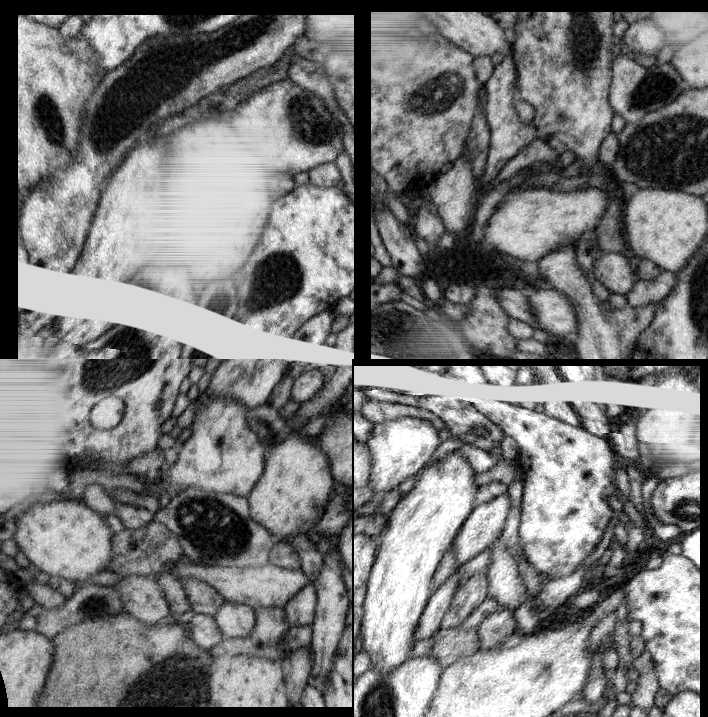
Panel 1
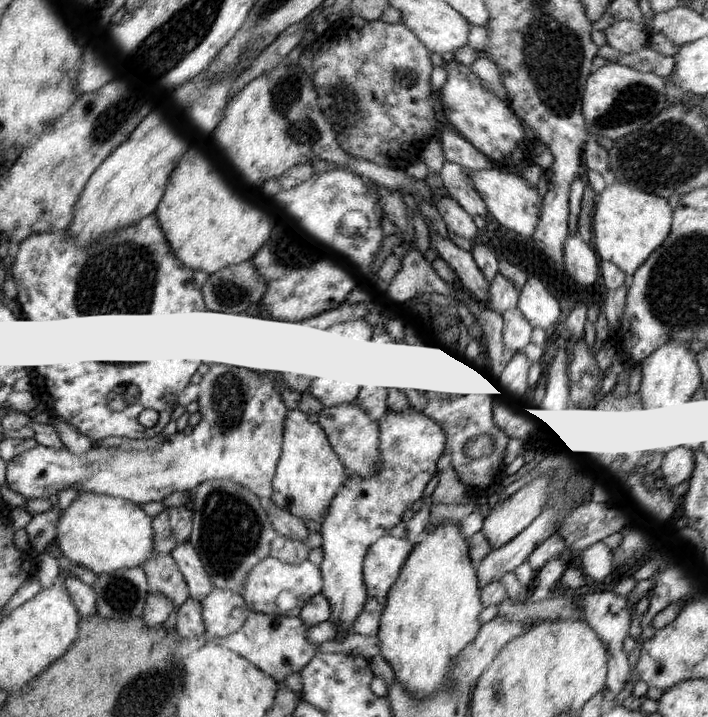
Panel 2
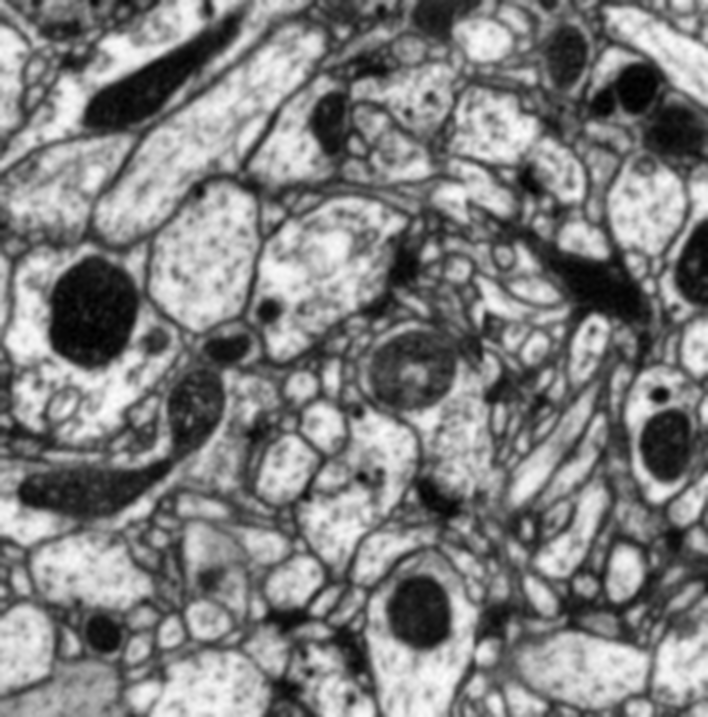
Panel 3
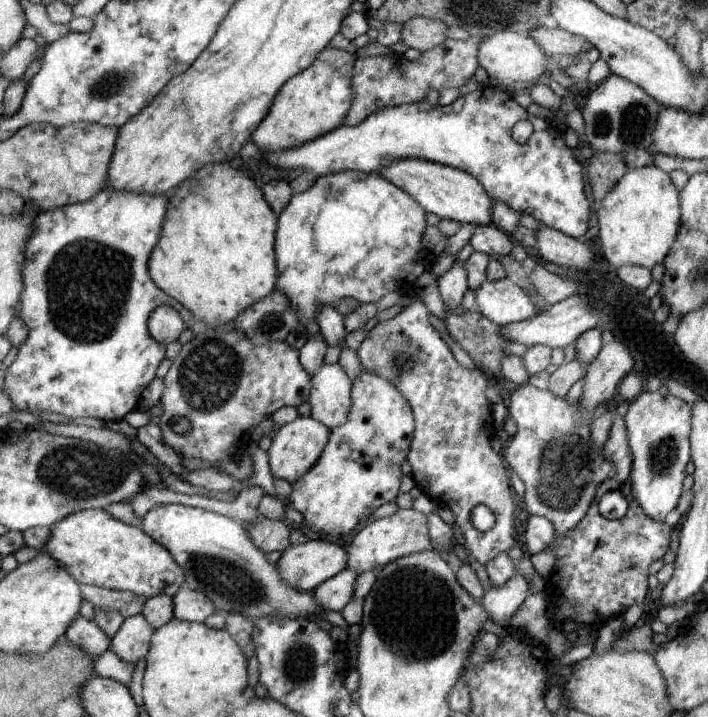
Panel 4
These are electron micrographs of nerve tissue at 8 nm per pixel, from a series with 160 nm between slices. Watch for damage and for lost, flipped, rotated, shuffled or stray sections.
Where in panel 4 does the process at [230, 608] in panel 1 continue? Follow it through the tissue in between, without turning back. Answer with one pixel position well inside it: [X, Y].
[191, 606]

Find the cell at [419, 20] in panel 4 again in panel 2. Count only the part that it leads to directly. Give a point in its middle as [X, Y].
[371, 2]

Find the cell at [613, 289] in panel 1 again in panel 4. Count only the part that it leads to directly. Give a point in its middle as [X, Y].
[552, 245]

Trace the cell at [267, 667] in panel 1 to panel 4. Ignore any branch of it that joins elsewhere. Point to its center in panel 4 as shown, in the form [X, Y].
[195, 677]

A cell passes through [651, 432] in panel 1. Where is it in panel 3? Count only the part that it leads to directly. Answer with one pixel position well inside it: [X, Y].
[706, 346]

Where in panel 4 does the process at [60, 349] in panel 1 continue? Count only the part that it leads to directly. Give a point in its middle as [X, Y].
[88, 294]

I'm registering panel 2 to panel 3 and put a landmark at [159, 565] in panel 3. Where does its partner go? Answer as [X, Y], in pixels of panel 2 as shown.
[181, 545]

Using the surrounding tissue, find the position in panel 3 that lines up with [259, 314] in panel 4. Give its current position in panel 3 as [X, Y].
[243, 334]

